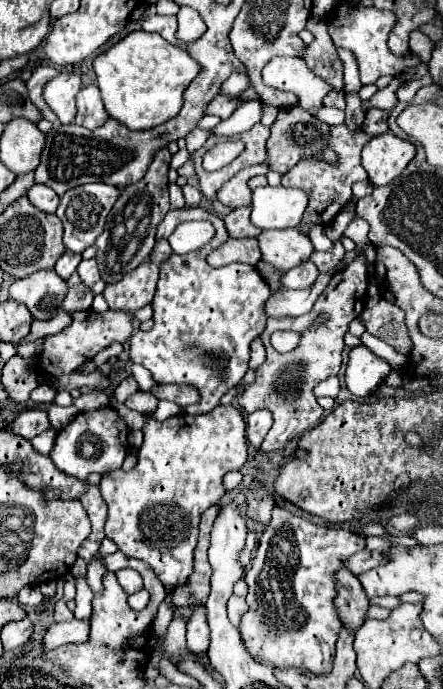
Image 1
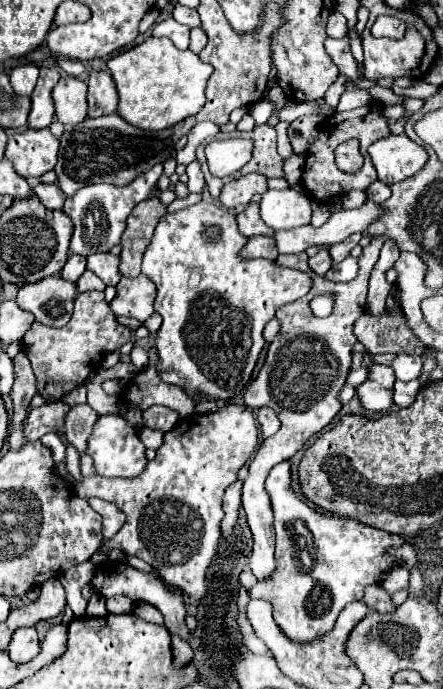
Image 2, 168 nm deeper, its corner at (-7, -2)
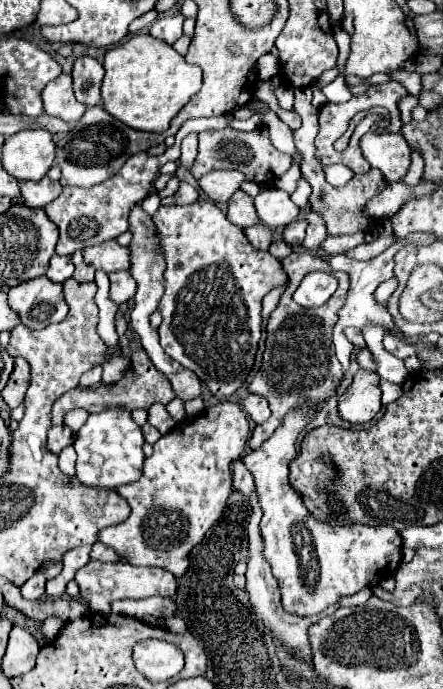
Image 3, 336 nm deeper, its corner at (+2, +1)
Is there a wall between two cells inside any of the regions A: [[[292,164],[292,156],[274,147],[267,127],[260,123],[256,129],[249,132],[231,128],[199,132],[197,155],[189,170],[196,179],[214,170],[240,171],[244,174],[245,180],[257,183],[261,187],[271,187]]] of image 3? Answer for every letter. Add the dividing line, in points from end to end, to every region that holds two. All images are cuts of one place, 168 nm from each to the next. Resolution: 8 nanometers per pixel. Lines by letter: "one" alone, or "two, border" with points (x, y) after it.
A: one

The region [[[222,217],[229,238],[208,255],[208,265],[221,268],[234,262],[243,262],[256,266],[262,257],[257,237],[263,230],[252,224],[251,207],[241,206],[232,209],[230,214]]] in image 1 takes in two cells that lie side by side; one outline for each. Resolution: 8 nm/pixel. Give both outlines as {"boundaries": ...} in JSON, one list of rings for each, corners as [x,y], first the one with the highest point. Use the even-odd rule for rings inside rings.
{"boundaries":[[[[249,206],[232,209],[230,214],[222,217],[229,232],[229,237],[235,239],[258,237],[263,231],[252,224],[251,207]]],[[[229,237],[216,250],[213,250],[207,257],[208,265],[213,268],[225,267],[234,262],[243,262],[256,266],[261,260],[262,253],[259,250],[257,237],[235,239]]]]}

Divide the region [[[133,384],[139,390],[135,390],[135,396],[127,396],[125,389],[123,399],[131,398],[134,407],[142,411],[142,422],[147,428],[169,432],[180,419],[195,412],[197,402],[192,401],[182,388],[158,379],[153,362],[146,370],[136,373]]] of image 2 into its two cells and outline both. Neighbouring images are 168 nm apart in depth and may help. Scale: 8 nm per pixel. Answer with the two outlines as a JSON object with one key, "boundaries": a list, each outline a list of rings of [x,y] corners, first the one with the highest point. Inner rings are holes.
{"boundaries":[[[[153,362],[146,370],[136,373],[133,384],[139,390],[135,390],[135,396],[127,396],[127,390],[125,389],[123,399],[129,400],[131,398],[131,403],[140,411],[153,405],[165,406],[179,413],[180,419],[195,412],[197,402],[192,401],[182,388],[165,384],[158,379],[156,368],[153,368]]],[[[153,405],[142,411],[142,422],[147,428],[169,432],[180,420],[179,413],[165,406]]]]}

